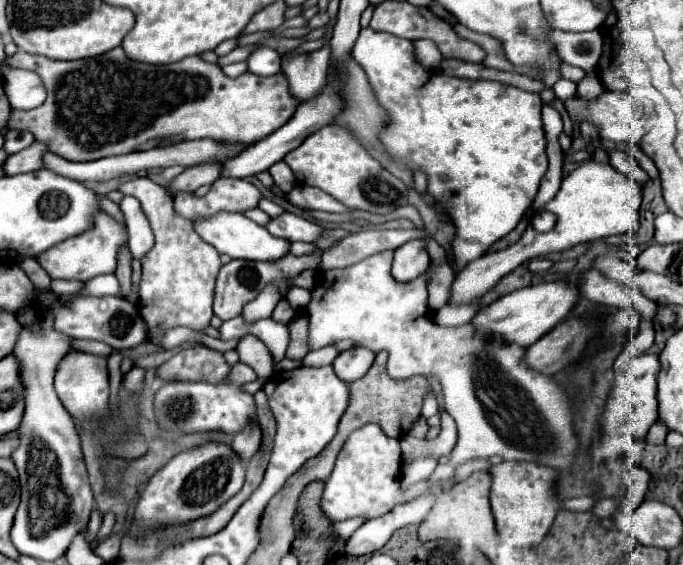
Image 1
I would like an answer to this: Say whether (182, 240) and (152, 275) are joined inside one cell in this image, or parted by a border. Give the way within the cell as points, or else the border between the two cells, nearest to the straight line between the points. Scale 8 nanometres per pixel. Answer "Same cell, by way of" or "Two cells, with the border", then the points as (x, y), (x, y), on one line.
Same cell, by way of (151, 274)

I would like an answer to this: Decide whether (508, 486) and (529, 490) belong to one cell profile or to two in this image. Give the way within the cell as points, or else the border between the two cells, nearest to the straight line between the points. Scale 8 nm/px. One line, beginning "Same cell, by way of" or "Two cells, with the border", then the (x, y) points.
Same cell, by way of (519, 489)

